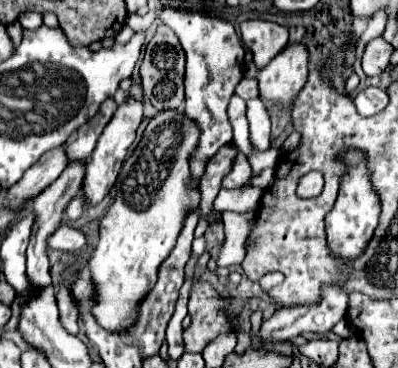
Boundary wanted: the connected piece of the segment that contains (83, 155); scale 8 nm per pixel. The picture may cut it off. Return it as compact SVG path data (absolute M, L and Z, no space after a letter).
M115 100L103 102L99 112L85 126L81 126L77 130L77 136L71 138L69 146L65 146L65 154L67 154L69 162L85 162L91 156L91 152L93 152L93 148L95 148L95 144L97 144L97 140L99 140L99 136L103 132L103 128L113 118L115 110L117 110Z

